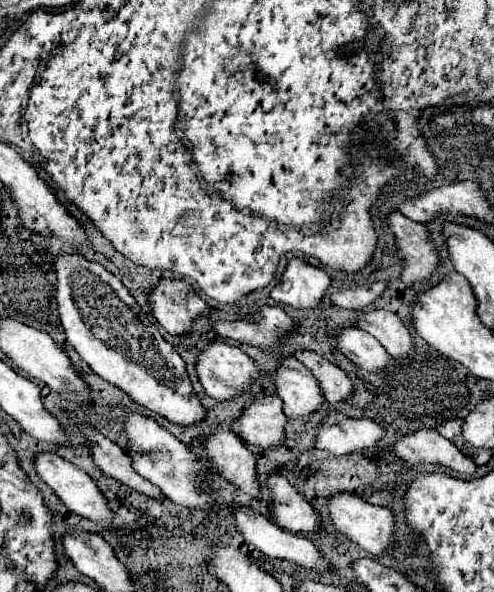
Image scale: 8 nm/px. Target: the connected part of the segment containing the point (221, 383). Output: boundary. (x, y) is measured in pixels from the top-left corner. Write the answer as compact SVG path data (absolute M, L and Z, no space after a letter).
M215 340L215 342L209 342L199 354L197 354L197 362L195 362L195 372L197 372L197 378L201 382L201 386L205 388L207 396L211 398L217 398L217 400L229 400L233 398L239 390L247 388L249 384L255 382L257 374L259 374L259 368L253 364L253 360L241 352L237 346L231 346L227 342L221 342L221 340Z

